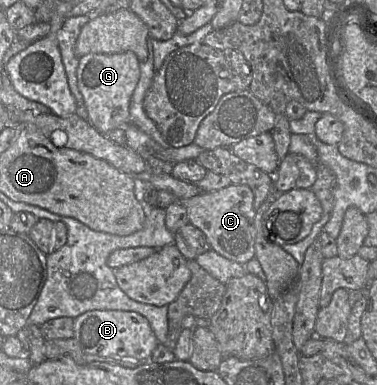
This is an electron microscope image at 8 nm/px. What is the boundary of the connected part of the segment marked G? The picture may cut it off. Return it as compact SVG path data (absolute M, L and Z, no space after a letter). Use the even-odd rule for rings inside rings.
M130 51L116 54L87 54L79 60L78 86L84 97L91 125L100 133L126 129L133 93L140 79L140 61Z

